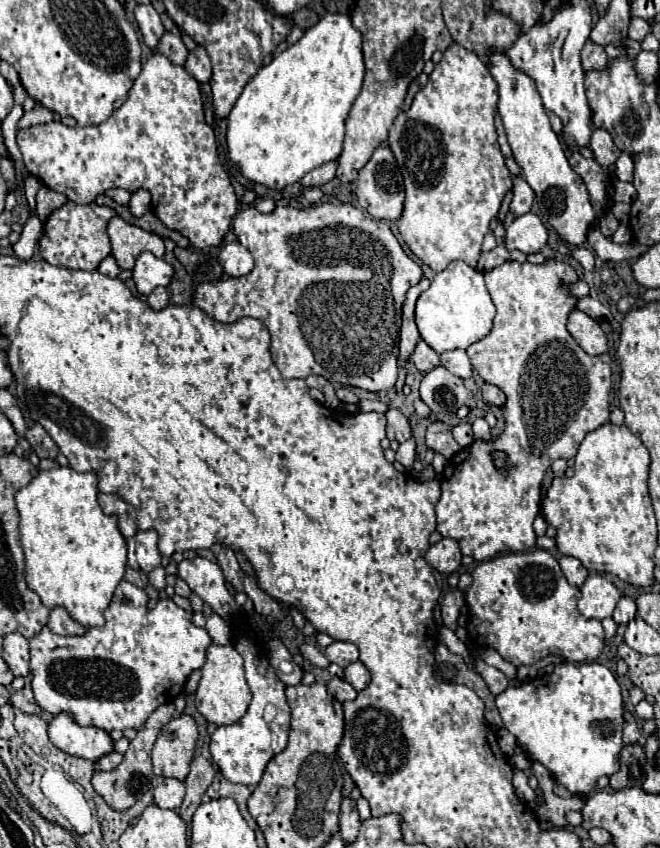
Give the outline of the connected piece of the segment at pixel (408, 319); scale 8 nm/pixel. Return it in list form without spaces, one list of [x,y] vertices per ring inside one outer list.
[[[422,278],[416,286],[412,286],[406,294],[406,300],[402,304],[402,328],[400,328],[400,358],[408,360],[408,356],[412,354],[414,346],[418,344],[420,340],[420,332],[416,328],[416,322],[414,322],[414,306],[416,306],[416,300],[418,296],[430,286],[430,280],[428,278]]]

